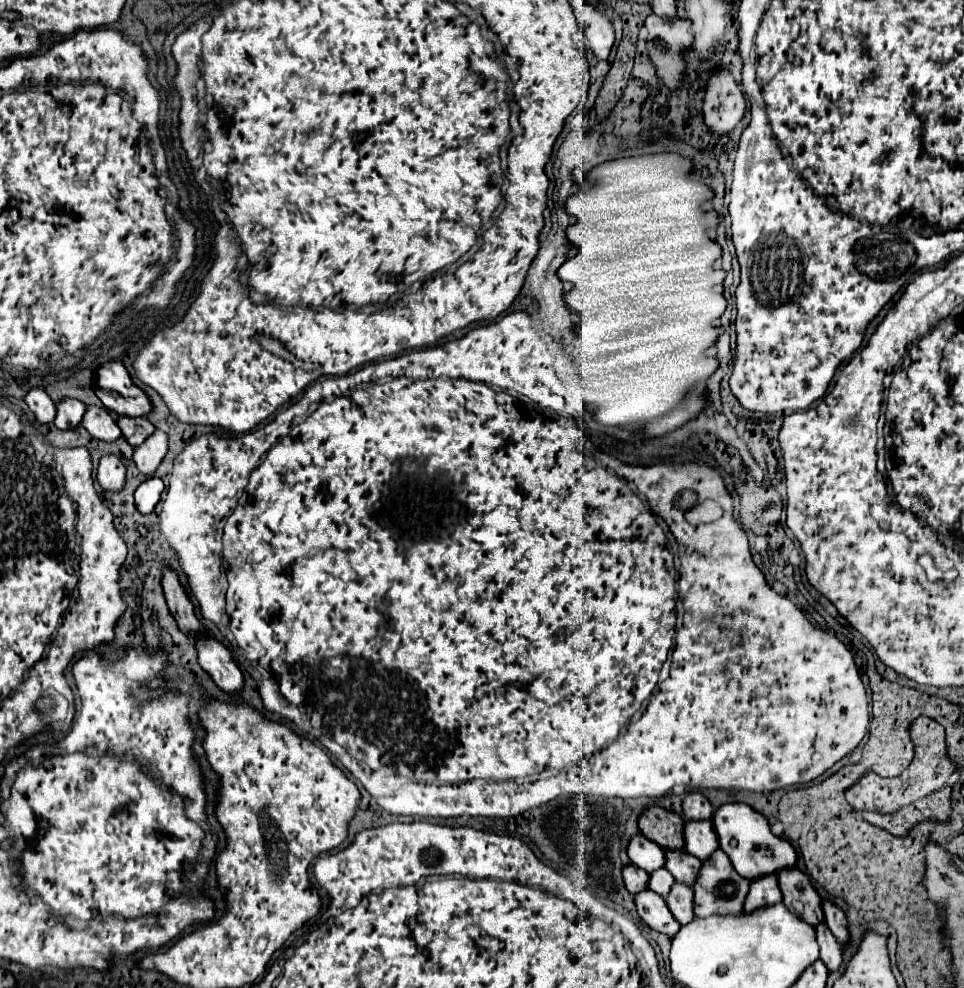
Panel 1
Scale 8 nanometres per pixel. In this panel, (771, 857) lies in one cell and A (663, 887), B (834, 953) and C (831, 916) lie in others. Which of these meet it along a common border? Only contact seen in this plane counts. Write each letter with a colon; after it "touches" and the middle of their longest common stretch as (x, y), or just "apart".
A: apart
B: apart
C: apart

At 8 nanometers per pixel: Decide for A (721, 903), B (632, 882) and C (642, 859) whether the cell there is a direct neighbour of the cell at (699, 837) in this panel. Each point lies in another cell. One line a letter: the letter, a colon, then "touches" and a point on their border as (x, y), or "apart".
A: touches (710, 855)
B: apart
C: apart

